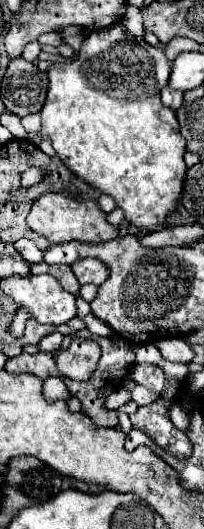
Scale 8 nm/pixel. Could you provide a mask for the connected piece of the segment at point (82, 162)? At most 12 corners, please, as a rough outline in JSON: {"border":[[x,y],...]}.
{"border":[[122,24],[48,68],[42,126],[126,220],[176,210],[172,64]]}

